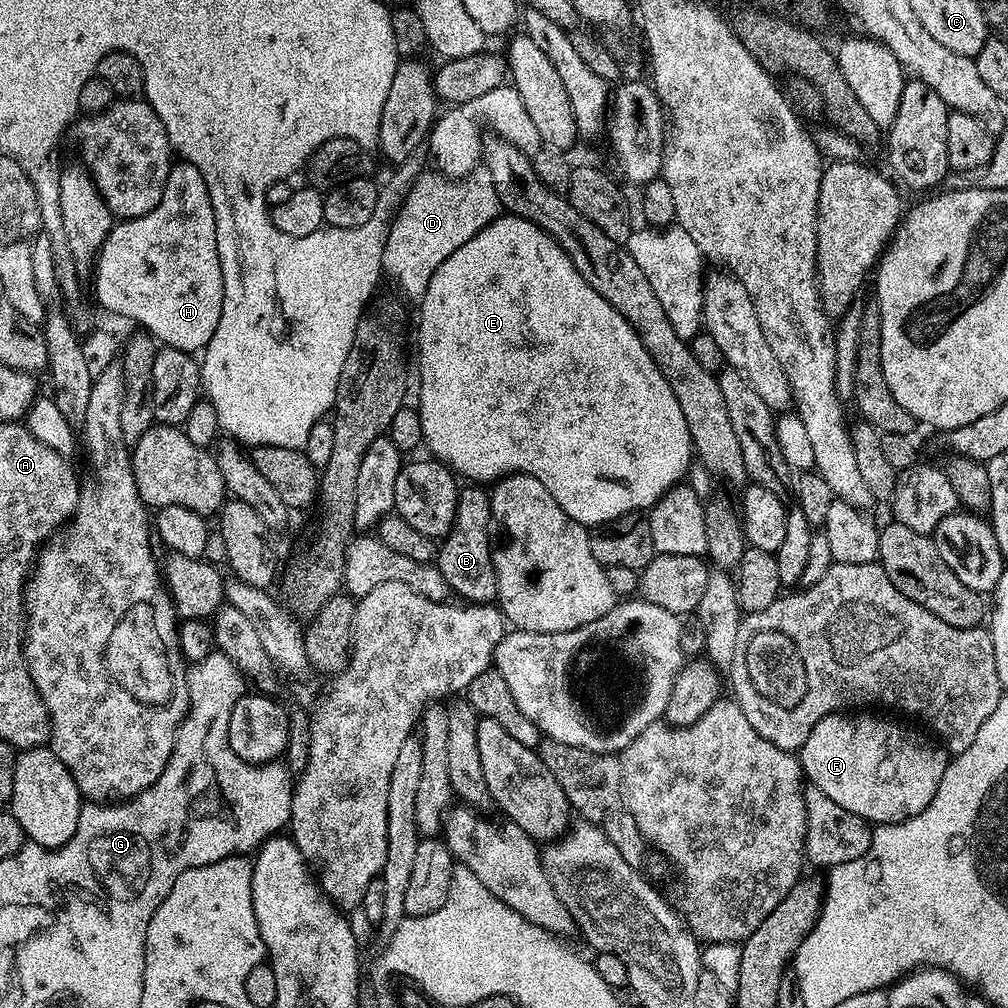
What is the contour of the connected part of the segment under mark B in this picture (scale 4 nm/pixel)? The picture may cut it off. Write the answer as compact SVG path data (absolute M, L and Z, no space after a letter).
M464 486L459 489L457 512L452 528L439 545L434 561L446 578L449 589L456 592L461 601L474 604L492 604L496 600L496 571L492 565L493 541L488 532L493 527L492 502L487 491L480 486Z

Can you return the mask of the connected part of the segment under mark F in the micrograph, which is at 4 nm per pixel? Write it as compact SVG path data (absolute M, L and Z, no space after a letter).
M841 710L822 718L822 722L818 722L818 726L810 730L810 738L806 738L806 742L798 749L800 764L804 768L807 783L822 790L822 794L842 806L842 810L858 814L873 826L897 824L930 806L940 789L950 760L943 747L935 743L932 745L914 729L907 728L904 724L895 724L892 720L883 720L880 716L864 715L868 714L849 714Z

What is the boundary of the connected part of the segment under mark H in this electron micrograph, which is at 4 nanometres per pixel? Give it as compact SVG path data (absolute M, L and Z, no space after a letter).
M187 162L173 163L166 178L166 190L162 190L162 202L158 202L150 214L113 223L96 259L95 280L96 300L105 313L132 318L153 340L169 348L196 354L208 347L210 338L214 338L214 330L218 330L224 283L214 226L214 206L210 206L210 194L202 182L198 166Z

